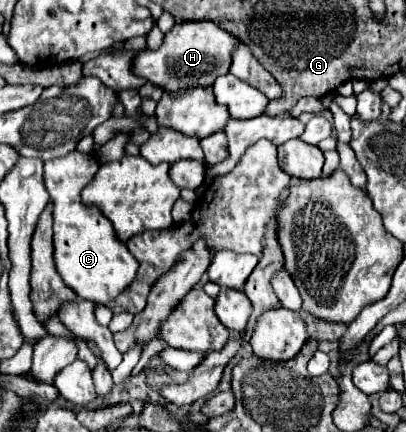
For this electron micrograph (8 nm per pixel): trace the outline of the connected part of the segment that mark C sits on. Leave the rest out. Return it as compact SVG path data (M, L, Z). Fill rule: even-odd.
M72 151L60 159L44 163L44 187L54 205L54 261L62 281L78 295L90 301L106 303L130 285L136 275L138 261L128 253L128 247L116 237L114 227L96 205L84 205L80 191L92 181L98 171L98 161L92 155Z

